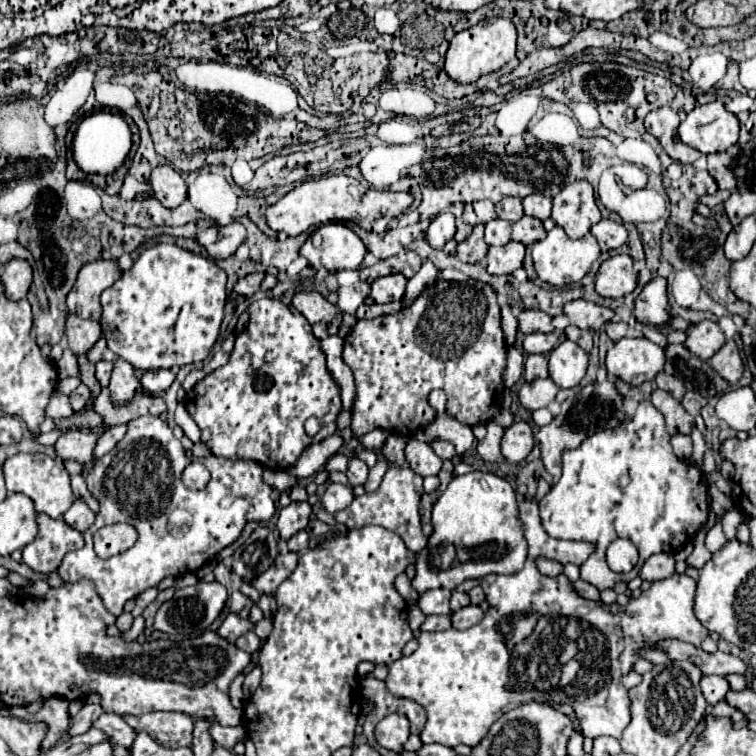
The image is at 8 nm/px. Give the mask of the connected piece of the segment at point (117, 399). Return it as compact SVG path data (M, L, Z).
M114 360L114 370L108 388L112 392L114 404L126 404L136 394L136 388L140 388L140 380L134 376L134 368L126 360Z

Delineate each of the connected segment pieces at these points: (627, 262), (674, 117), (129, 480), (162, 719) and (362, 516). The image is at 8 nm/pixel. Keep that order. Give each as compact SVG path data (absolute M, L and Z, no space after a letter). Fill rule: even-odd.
M618 254L600 264L596 274L596 292L604 298L622 298L636 288L638 274L628 254Z
M664 106L664 108L652 110L646 116L644 124L646 124L646 130L658 138L658 142L662 144L662 148L672 160L682 164L692 164L702 156L702 152L698 152L696 148L690 148L684 142L680 142L678 138L680 118L678 118L678 112L674 112L672 108Z
M142 416L138 420L132 420L126 436L106 456L96 458L92 462L92 468L86 472L86 484L88 484L88 490L92 492L92 496L100 502L100 514L96 516L94 526L88 532L84 532L86 546L80 550L68 552L58 568L58 574L66 582L78 582L82 578L92 580L104 606L114 616L120 616L124 604L128 600L136 598L140 592L144 592L152 586L158 586L160 580L166 576L180 578L188 572L196 572L200 566L204 566L208 560L212 560L222 548L236 542L248 520L266 522L274 516L276 506L274 506L274 500L270 498L272 488L260 478L262 468L258 462L248 462L248 460L236 462L236 460L228 460L228 458L206 456L204 464L210 470L212 478L210 478L208 486L204 488L204 492L192 492L192 490L184 488L180 474L188 462L190 460L186 458L180 440L172 434L172 430L168 428L166 422L162 422L160 418L154 418L154 416ZM116 522L132 524L138 532L138 540L126 552L120 552L108 560L102 560L96 556L96 552L92 548L92 536L102 526L116 524Z
M150 712L140 716L122 716L136 732L148 732L154 740L178 748L192 746L194 718L184 712Z
M390 466L376 492L354 498L354 502L346 510L342 510L334 516L346 528L360 528L366 524L384 526L384 528L396 532L404 540L408 550L422 550L428 544L428 538L424 536L424 532L420 528L420 514L418 514L418 504L420 504L422 494L424 494L422 476L412 472L408 466Z

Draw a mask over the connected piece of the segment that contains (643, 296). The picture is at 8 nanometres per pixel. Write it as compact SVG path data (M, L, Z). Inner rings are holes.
M666 278L650 280L636 298L634 316L642 324L666 326L672 320L670 302L668 302L668 282Z

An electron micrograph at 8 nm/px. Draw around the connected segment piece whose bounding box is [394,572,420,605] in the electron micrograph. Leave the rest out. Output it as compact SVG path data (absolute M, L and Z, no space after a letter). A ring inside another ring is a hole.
M404 572L396 577L394 586L408 604L413 605L417 603L420 595L412 588L410 580Z

